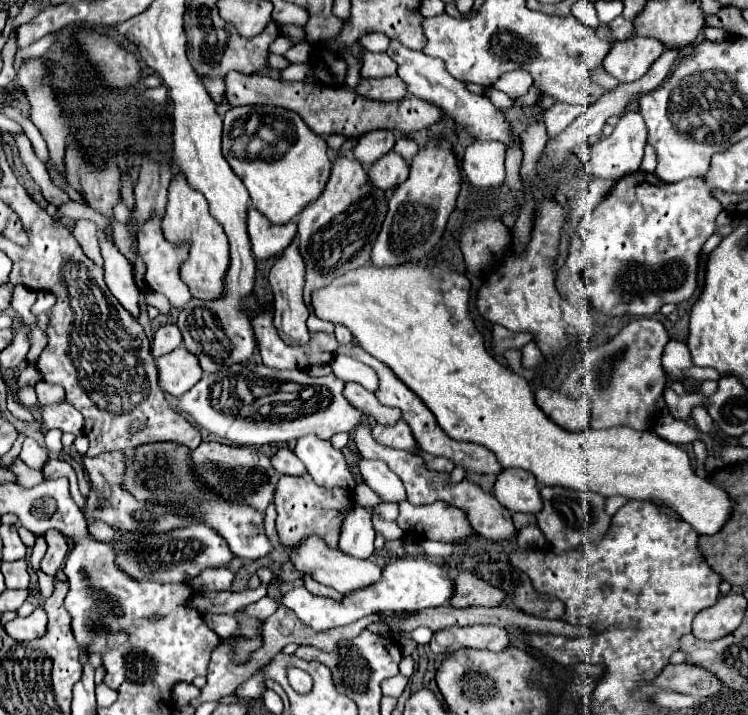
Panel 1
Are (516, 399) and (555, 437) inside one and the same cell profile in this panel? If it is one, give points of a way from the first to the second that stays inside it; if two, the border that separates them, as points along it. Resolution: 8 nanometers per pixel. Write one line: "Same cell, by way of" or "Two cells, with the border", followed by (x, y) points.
Same cell, by way of (529, 422)

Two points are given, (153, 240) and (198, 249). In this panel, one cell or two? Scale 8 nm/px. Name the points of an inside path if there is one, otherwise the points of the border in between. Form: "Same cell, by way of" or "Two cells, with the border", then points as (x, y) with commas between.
Two cells, with the border (161, 220), (163, 236), (175, 246), (185, 245), (188, 248), (187, 259), (181, 264), (179, 274), (181, 280), (187, 285), (192, 299)

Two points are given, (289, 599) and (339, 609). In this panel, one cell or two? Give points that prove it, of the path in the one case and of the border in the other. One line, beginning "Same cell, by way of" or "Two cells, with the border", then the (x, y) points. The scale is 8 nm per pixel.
Same cell, by way of (297, 608)

